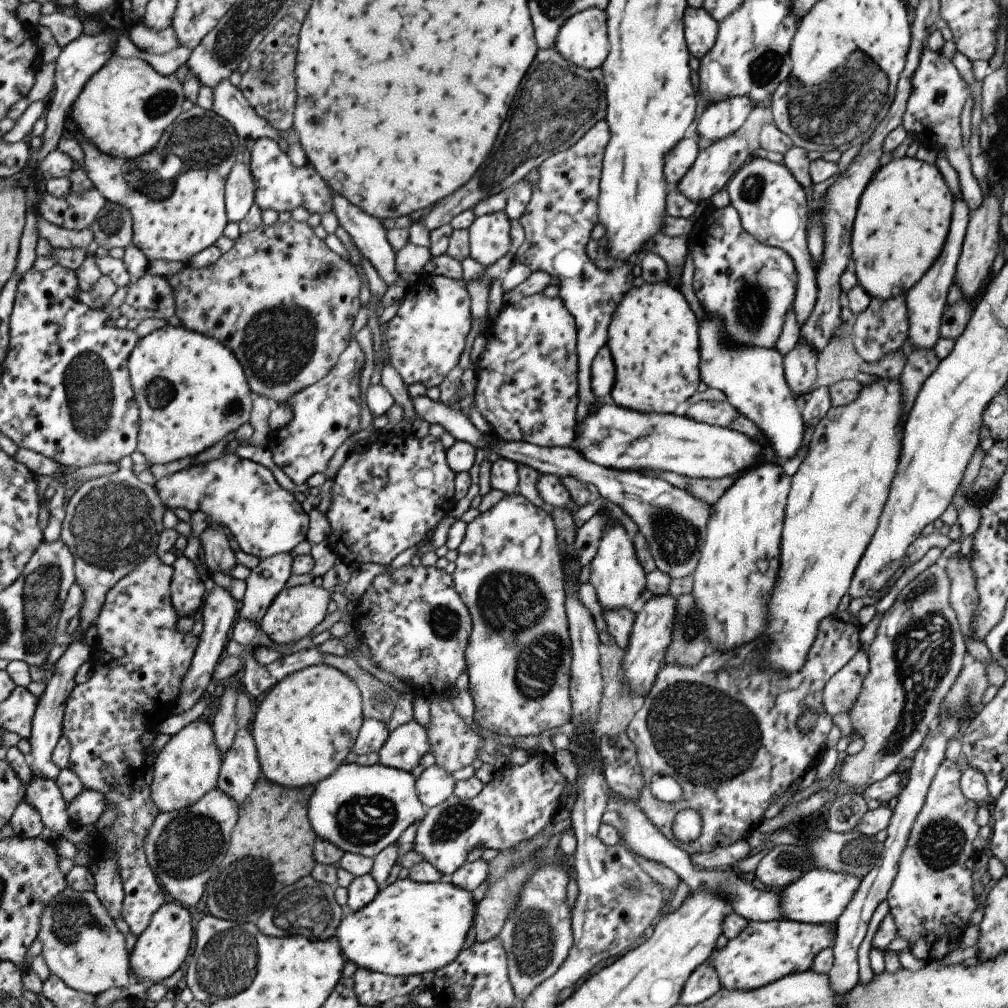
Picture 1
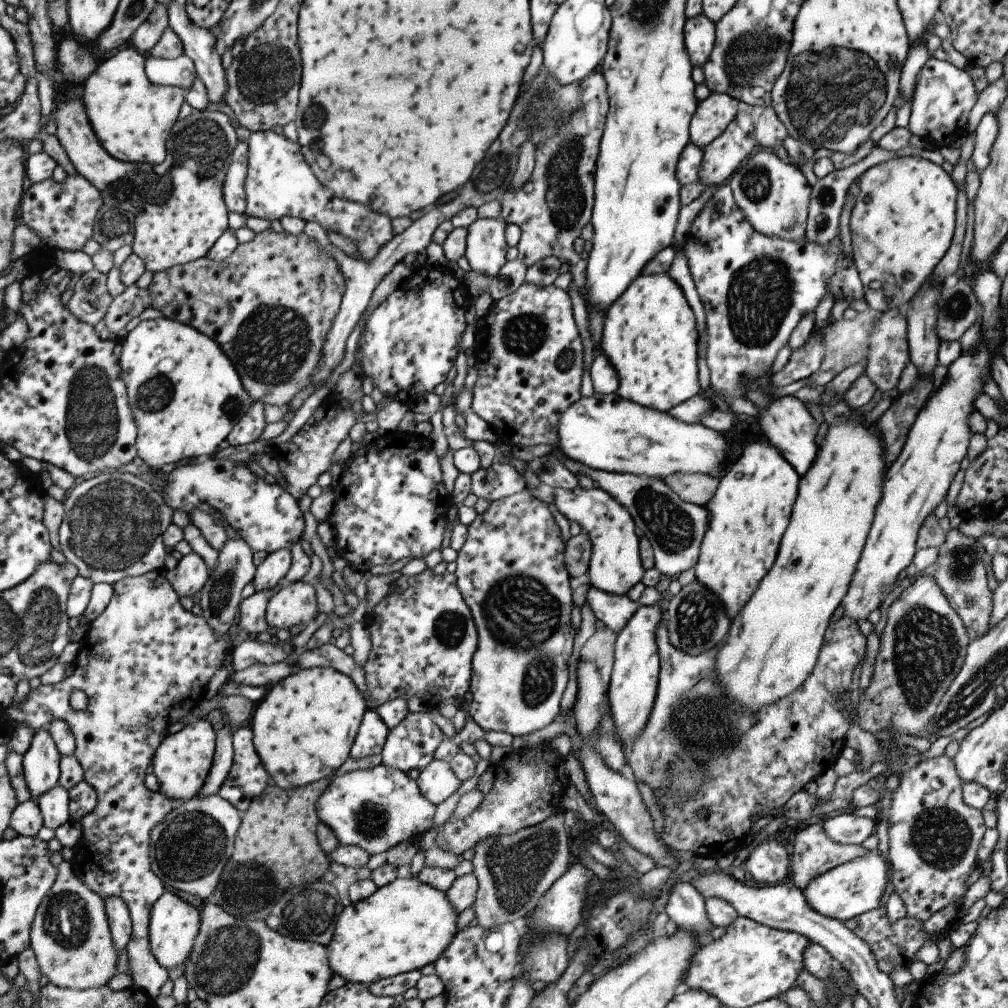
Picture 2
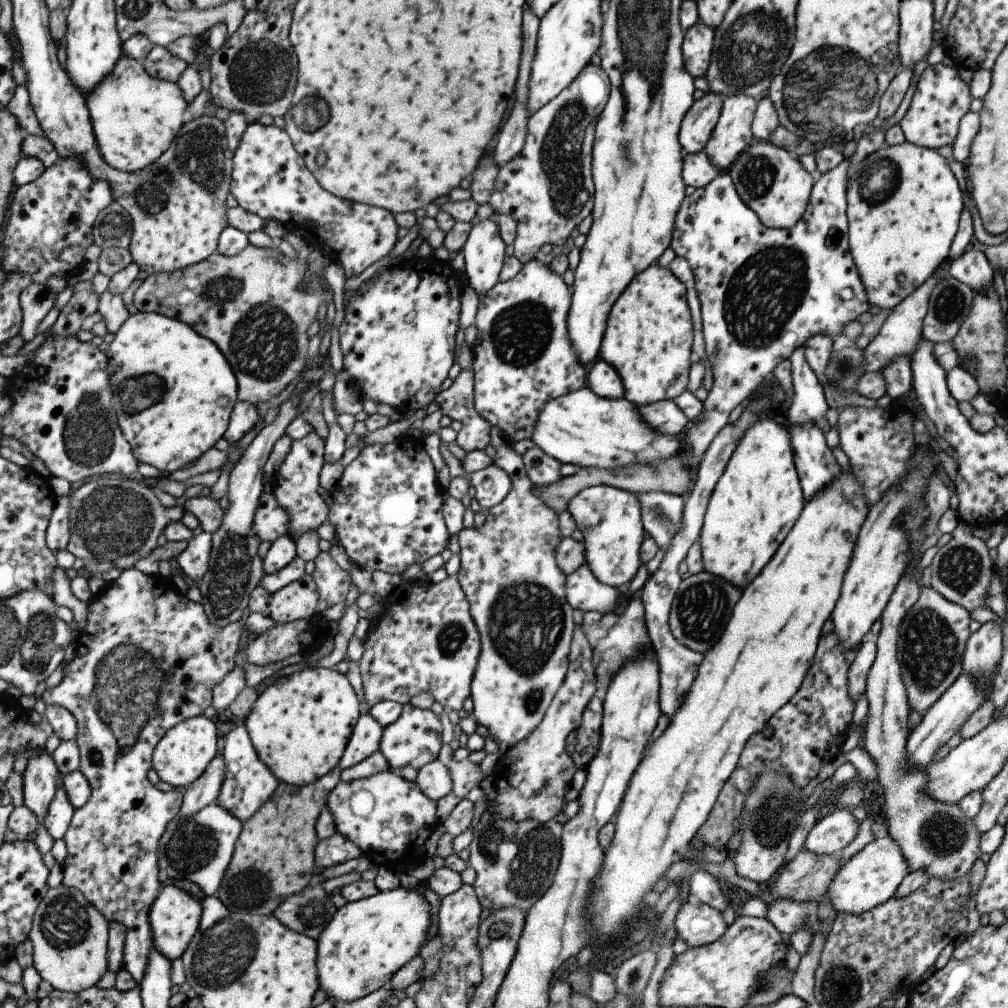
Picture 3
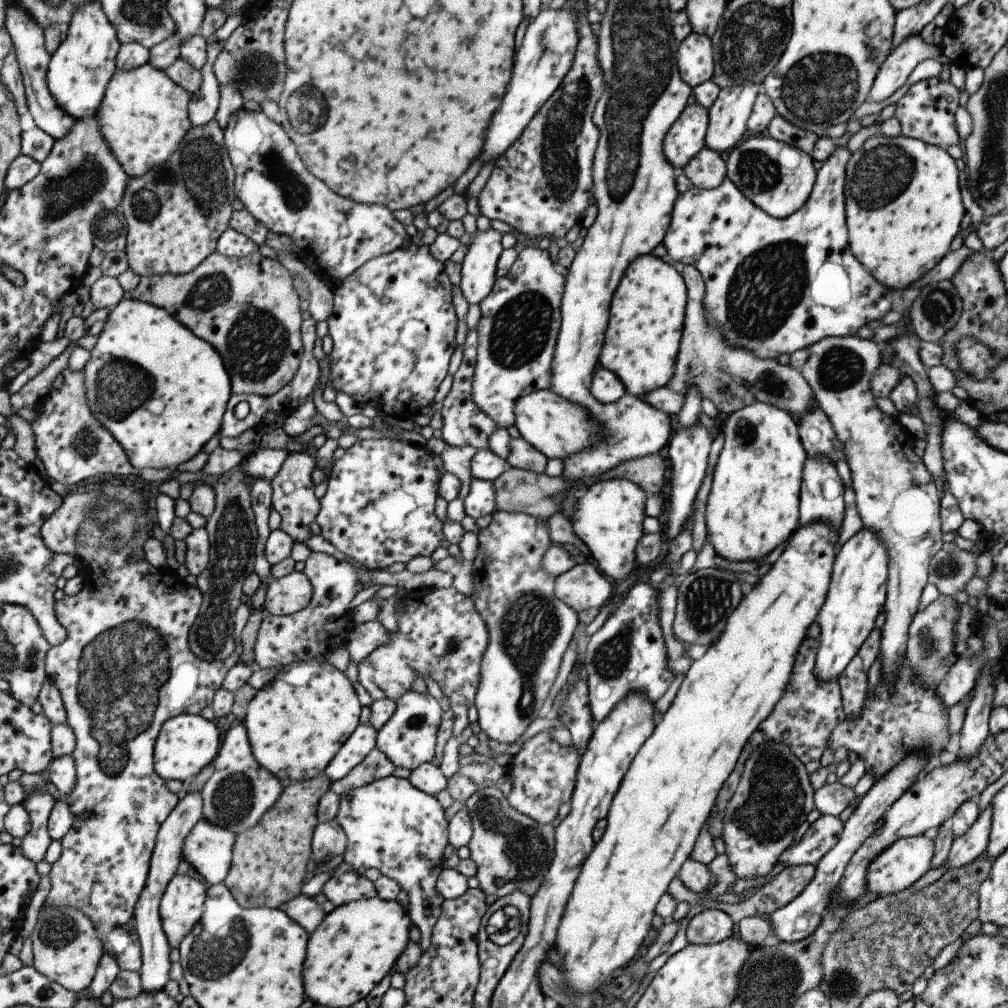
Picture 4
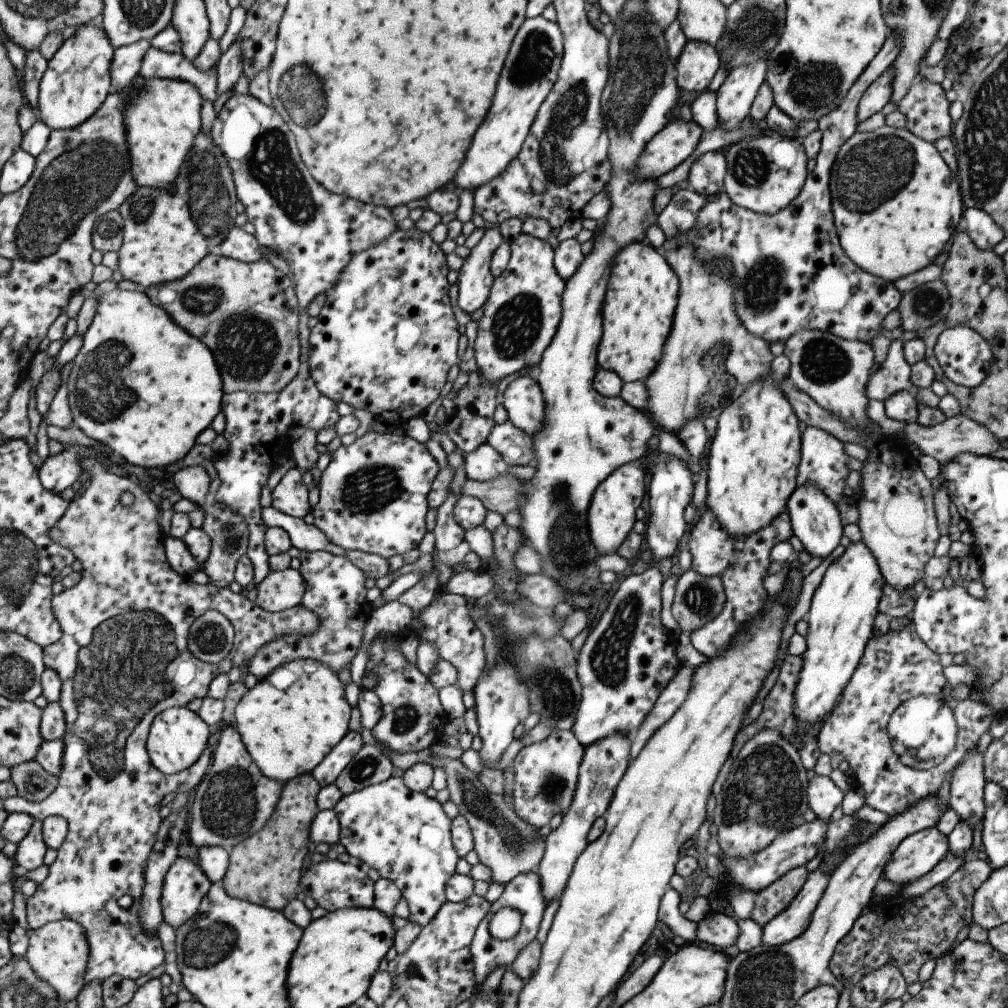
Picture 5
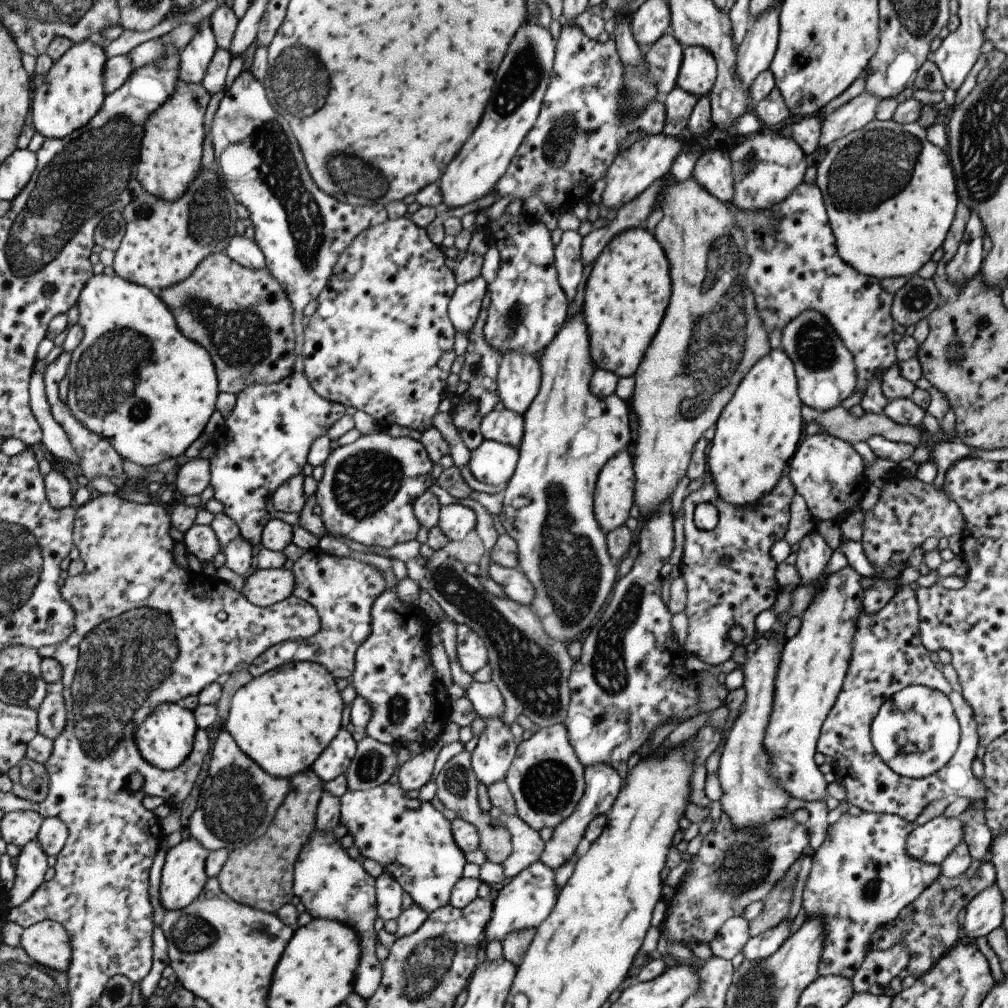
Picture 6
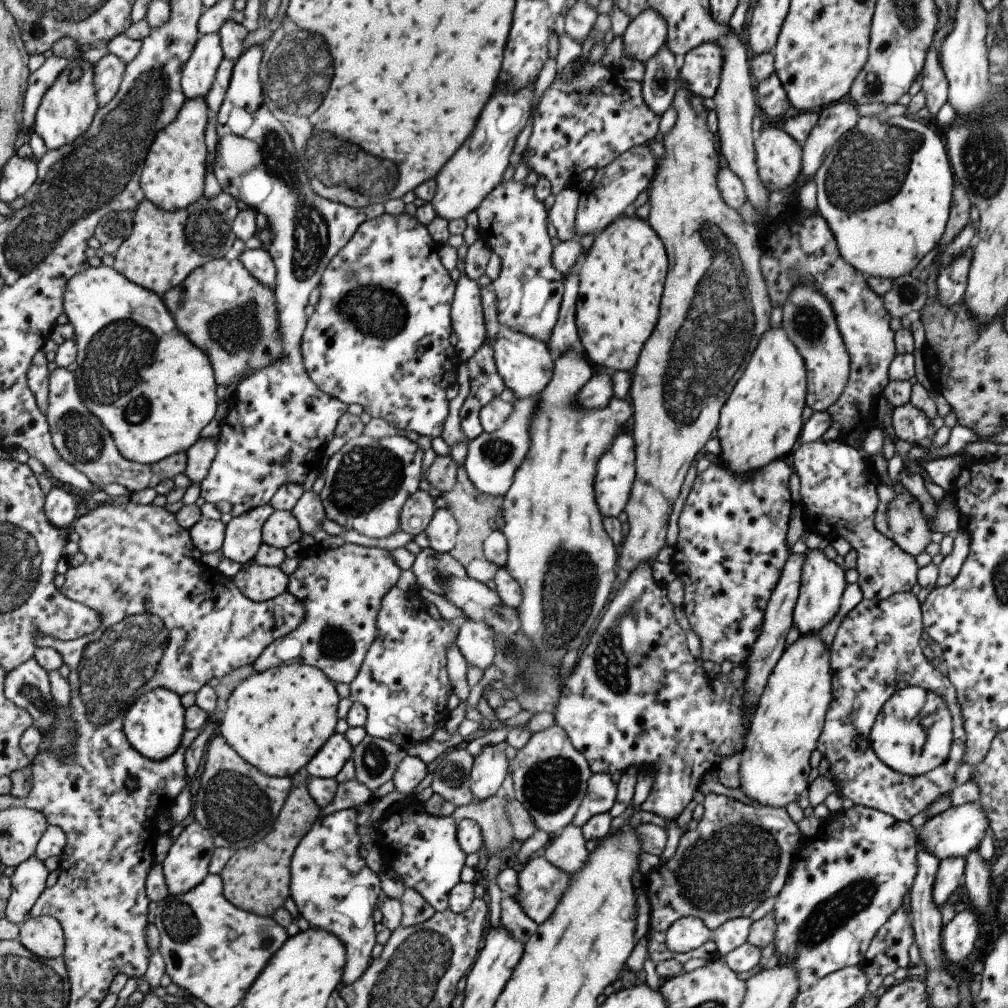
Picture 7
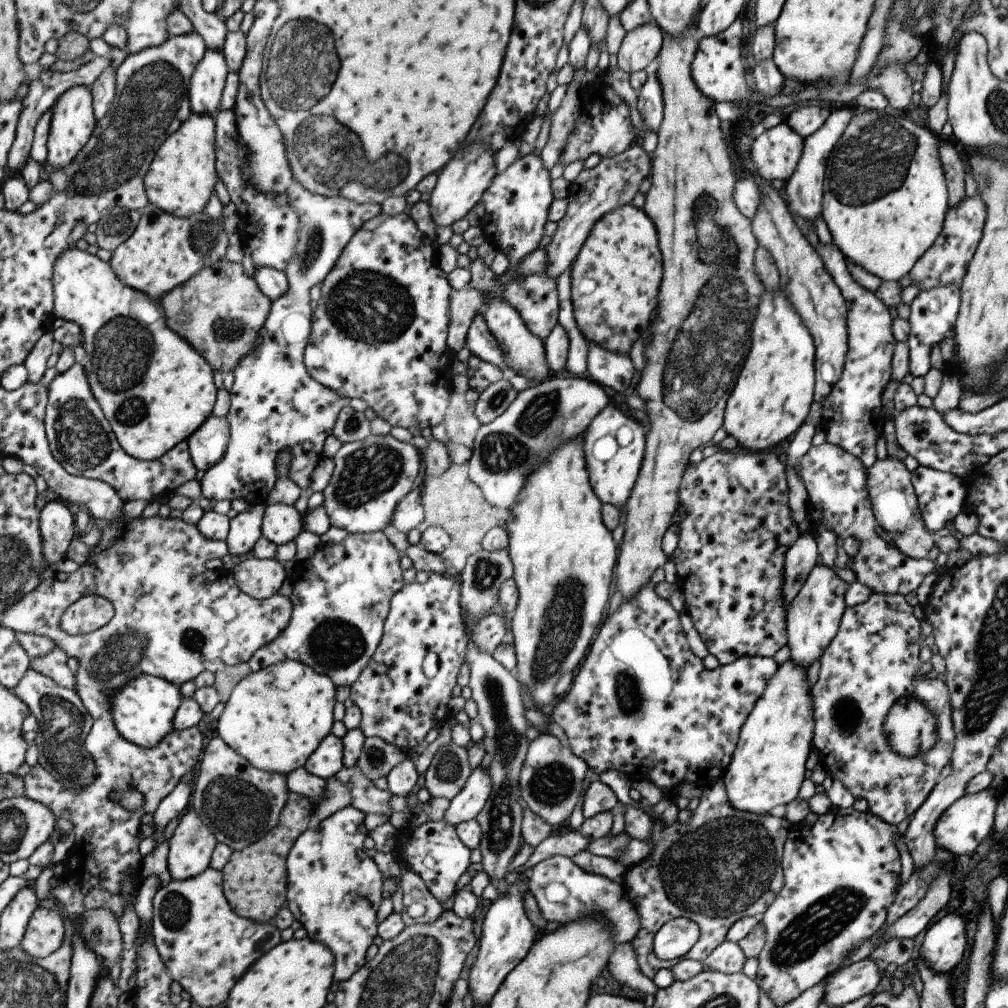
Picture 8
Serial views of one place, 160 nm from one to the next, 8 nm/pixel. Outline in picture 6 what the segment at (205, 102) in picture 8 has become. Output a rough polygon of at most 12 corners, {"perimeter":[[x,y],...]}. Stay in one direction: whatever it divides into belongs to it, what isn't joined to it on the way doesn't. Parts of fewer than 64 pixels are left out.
{"perimeter":[[202,20],[181,52],[179,78],[201,83],[218,48]]}

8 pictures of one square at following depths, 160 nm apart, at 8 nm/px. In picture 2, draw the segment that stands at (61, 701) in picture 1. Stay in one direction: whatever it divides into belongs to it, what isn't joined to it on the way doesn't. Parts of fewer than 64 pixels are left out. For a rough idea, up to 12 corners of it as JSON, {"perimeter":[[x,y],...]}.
{"perimeter":[[39,729],[23,755],[35,800],[60,784],[62,754]]}

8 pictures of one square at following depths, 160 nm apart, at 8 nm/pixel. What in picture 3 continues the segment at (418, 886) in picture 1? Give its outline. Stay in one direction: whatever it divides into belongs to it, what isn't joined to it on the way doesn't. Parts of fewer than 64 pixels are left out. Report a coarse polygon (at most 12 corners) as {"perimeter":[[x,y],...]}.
{"perimeter":[[397,886],[336,909],[319,989],[385,987],[425,944],[430,908]]}

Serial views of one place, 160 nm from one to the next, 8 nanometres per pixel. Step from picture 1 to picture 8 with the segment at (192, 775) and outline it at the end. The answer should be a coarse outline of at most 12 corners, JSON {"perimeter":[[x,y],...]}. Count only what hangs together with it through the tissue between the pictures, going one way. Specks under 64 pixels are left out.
{"perimeter":[[141,675],[112,700],[128,741],[155,748],[175,730],[181,690]]}

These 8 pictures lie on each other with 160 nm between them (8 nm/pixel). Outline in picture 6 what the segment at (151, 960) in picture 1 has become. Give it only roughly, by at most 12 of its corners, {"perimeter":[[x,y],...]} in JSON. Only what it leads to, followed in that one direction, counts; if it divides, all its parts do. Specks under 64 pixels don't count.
{"perimeter":[[191,837],[167,852],[159,898],[185,909],[210,879],[210,850]]}

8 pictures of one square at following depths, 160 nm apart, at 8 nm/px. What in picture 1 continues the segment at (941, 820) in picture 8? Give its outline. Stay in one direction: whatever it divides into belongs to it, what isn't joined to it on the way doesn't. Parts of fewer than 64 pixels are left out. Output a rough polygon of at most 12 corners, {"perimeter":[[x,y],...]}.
{"perimeter":[[811,869],[778,891],[783,918],[835,923],[860,876]]}

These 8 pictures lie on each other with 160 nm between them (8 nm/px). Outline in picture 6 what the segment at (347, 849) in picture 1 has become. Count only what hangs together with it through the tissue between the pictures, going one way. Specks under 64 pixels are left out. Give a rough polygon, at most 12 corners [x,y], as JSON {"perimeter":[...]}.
{"perimeter":[[384,782],[339,798],[347,844],[421,911],[464,854],[429,801]]}

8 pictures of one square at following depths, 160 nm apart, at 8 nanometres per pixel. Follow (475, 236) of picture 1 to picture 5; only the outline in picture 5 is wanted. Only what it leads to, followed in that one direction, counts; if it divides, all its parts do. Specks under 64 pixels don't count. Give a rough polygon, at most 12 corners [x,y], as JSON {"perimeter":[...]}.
{"perimeter":[[485,229],[458,269],[457,304],[468,314],[487,300],[493,251],[503,243]]}

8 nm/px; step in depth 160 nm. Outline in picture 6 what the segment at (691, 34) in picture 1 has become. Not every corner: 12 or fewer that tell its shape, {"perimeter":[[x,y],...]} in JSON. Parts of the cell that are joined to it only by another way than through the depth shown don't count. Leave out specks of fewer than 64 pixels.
{"perimeter":[[686,45],[676,86],[707,95],[716,80],[714,56]]}

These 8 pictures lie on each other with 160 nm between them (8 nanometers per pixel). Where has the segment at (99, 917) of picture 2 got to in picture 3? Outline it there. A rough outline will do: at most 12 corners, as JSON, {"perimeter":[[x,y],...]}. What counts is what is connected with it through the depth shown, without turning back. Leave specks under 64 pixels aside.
{"perimeter":[[78,888],[47,891],[30,939],[57,990],[110,970],[110,921]]}

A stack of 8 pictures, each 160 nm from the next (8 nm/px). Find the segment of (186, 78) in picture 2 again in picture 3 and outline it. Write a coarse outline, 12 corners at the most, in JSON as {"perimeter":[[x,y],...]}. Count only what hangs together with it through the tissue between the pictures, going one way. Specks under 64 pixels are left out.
{"perimeter":[[155,45],[143,66],[152,77],[177,83],[189,63]]}

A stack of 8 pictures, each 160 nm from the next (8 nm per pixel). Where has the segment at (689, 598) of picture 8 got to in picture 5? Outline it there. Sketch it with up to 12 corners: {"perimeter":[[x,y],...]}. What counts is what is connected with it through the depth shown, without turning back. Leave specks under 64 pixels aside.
{"perimeter":[[708,509],[682,547],[691,569],[719,576],[719,616],[689,634],[713,658],[760,617],[769,550],[791,535],[786,510],[745,538]]}

